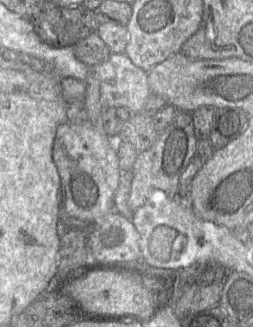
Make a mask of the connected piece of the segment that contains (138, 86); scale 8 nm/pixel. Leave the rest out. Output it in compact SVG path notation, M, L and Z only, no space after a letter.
M110 53L109 57L91 67L99 82L106 107L123 107L139 113L151 95L147 72L132 63L125 53Z

